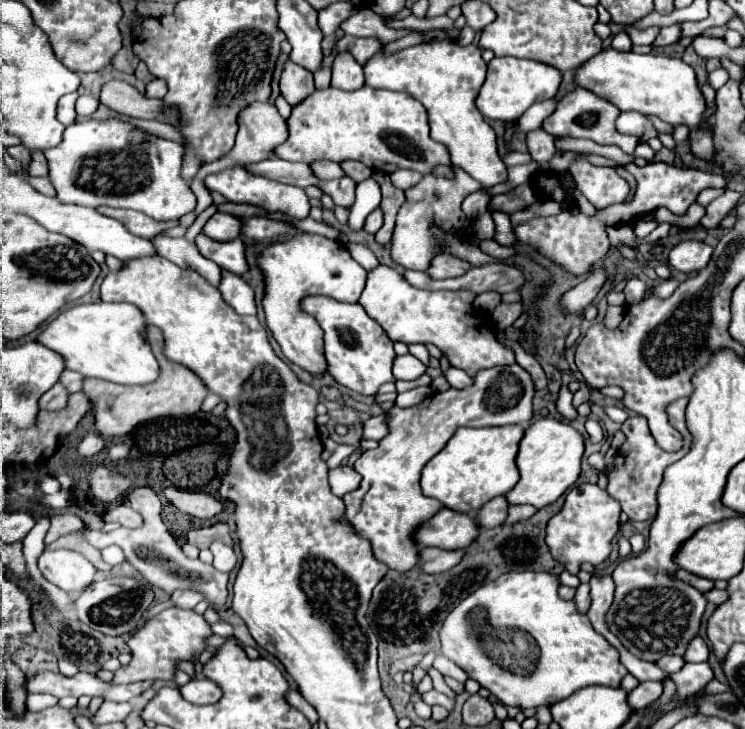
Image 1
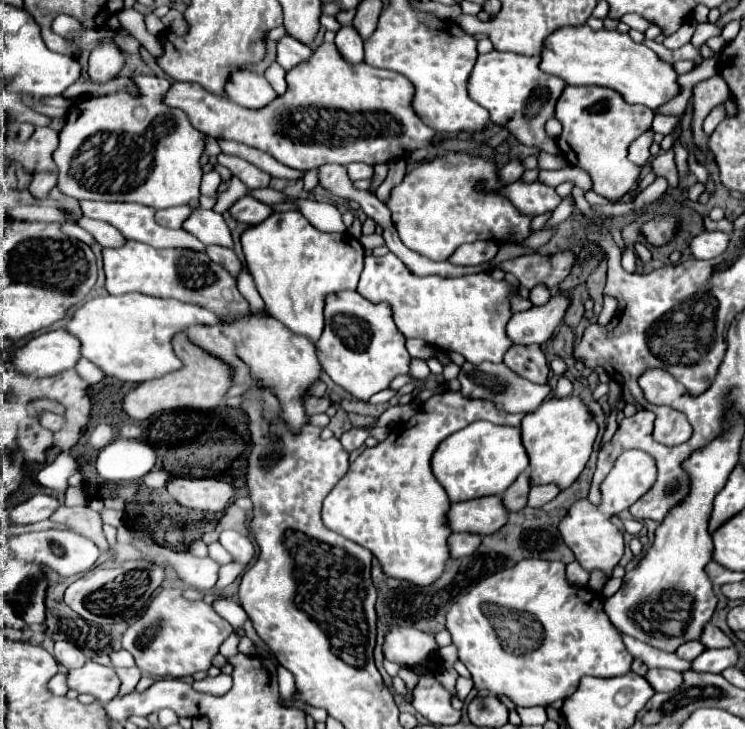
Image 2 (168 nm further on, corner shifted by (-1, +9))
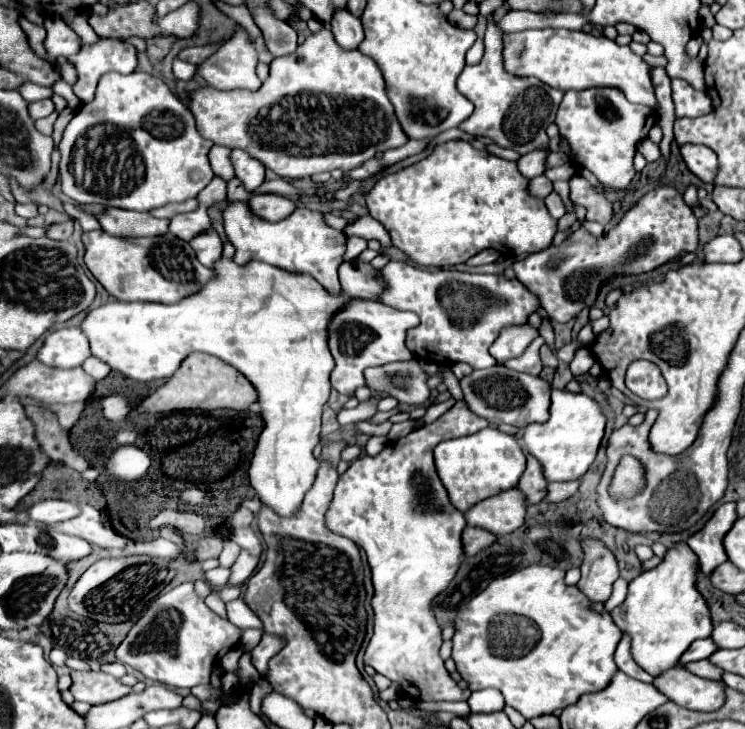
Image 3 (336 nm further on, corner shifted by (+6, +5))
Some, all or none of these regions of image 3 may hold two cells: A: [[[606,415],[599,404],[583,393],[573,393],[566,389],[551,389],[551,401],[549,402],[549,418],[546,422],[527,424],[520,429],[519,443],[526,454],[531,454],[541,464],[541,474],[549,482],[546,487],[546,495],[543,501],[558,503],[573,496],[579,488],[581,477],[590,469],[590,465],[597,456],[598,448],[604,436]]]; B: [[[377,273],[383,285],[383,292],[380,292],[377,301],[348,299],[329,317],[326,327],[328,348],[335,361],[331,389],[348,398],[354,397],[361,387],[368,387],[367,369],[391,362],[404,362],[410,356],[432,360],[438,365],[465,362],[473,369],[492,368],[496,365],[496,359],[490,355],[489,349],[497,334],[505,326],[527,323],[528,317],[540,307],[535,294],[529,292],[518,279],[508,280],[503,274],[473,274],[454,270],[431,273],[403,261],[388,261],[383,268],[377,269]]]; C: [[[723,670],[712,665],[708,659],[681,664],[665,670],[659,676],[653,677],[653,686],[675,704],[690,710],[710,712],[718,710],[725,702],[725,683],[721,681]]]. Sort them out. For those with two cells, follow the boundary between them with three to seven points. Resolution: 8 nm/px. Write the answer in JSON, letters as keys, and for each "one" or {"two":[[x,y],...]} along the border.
{"A":{"two":[[580,479],[551,481],[549,483]]},"B":{"two":[[376,301],[411,311],[418,319],[418,322],[405,333],[404,343],[410,355]]},"C":{"two":[[675,667],[683,667],[700,677],[720,681]]}}

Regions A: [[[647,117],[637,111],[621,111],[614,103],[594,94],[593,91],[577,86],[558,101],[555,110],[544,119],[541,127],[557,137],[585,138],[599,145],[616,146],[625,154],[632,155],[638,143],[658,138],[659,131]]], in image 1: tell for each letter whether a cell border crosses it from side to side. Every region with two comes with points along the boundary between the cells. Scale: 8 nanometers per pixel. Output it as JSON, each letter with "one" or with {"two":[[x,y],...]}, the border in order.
{"A":{"two":[[621,111],[615,118],[615,127],[624,134],[633,134],[641,141]]}}

